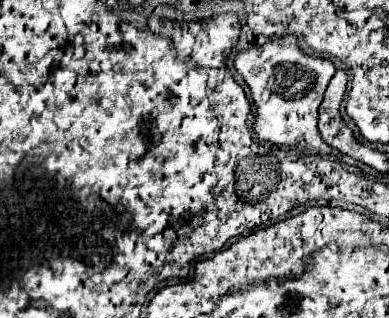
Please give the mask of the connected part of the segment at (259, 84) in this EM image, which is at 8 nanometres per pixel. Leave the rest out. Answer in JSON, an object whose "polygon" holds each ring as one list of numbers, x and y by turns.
{"polygon":[[284,35,262,47,252,47,250,51,240,51,236,55,236,69,248,83,254,103,256,103,256,123,254,131,258,139,274,145,296,145,310,147,322,155,332,155,351,166,361,168,364,164,339,153,326,145,318,133,318,107,322,103,324,91,334,77,336,69,332,61,306,55,298,47,296,35]]}

